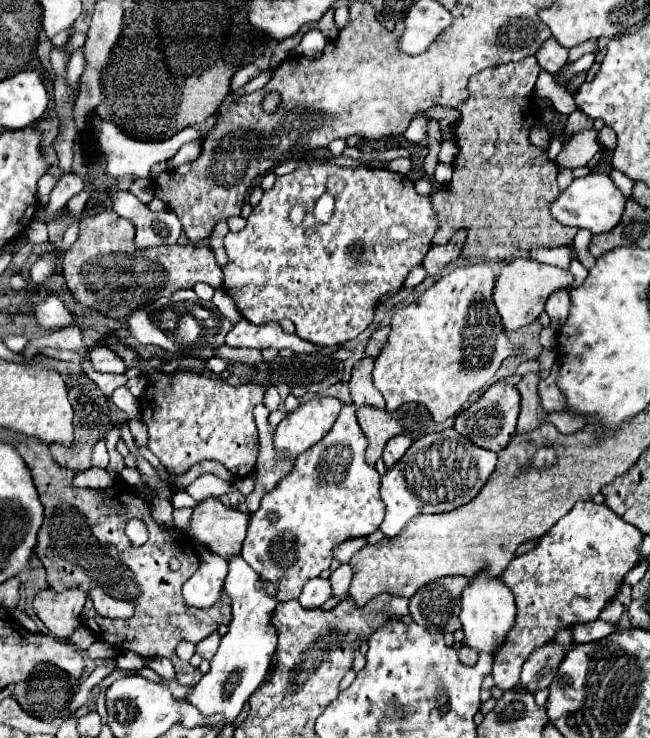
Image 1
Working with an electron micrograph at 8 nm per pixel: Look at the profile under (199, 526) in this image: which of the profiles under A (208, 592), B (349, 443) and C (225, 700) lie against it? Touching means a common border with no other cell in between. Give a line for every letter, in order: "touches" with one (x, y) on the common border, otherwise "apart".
A: touches (220, 555)
B: touches (245, 534)
C: touches (232, 554)

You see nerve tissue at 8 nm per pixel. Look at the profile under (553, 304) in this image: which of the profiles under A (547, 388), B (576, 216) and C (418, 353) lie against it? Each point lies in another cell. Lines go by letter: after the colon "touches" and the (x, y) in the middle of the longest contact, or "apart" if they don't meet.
A: apart
B: apart
C: apart

